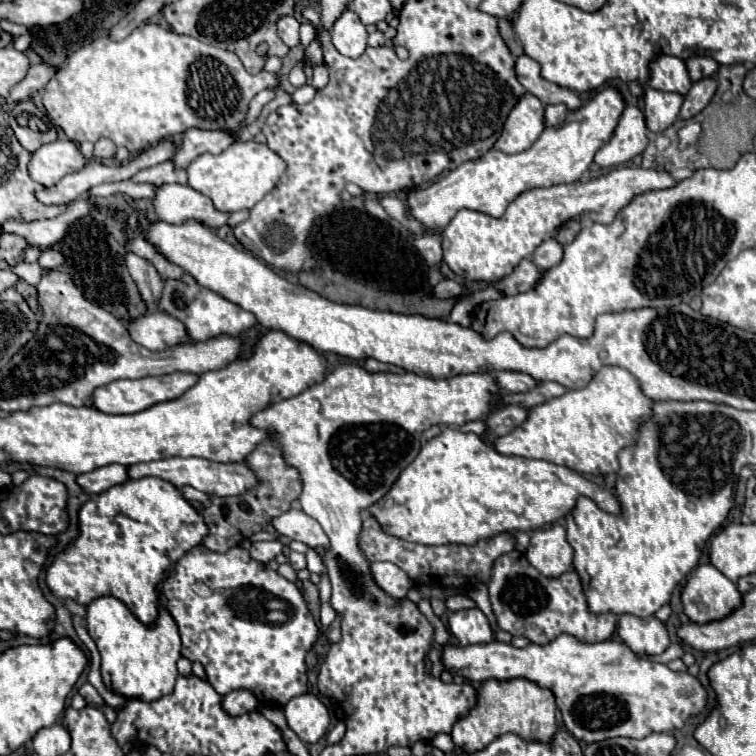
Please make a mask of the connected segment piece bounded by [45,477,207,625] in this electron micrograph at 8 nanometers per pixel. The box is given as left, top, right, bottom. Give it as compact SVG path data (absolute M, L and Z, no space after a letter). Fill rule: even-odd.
M157 477L129 479L113 485L111 489L89 499L79 509L77 517L79 535L67 545L65 551L57 553L53 563L47 567L47 587L53 591L53 595L73 599L79 605L89 605L101 595L113 595L121 599L145 625L151 625L157 619L157 585L161 583L163 573L207 535L207 525L203 517L199 517L197 509L183 499L177 487Z

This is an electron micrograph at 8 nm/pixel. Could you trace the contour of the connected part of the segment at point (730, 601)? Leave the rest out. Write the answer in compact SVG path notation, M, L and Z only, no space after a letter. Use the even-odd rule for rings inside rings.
M711 563L699 565L685 579L681 591L683 613L693 623L707 623L723 619L741 605L741 593L721 571Z

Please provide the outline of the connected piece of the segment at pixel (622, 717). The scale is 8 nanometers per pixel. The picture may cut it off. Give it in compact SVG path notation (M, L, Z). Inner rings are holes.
M573 635L519 649L511 643L491 641L481 645L445 645L441 663L445 671L461 675L467 681L525 677L539 687L553 691L563 713L567 731L583 743L595 743L609 737L643 739L651 733L673 733L685 719L705 707L707 693L689 673L671 671L667 665L639 659L625 643L607 639L585 643Z

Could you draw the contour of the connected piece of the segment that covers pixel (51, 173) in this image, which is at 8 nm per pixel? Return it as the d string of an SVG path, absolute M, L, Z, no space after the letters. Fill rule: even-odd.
M69 139L41 145L31 153L29 177L41 185L55 185L63 175L75 173L85 165L85 157Z

